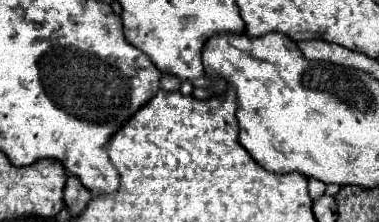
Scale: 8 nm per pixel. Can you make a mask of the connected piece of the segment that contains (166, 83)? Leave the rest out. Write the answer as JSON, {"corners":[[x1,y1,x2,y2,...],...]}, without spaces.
{"corners":[[163,73,161,79,159,79,159,87,165,89,165,91,179,91,181,87,181,79,171,75,171,73]]}

